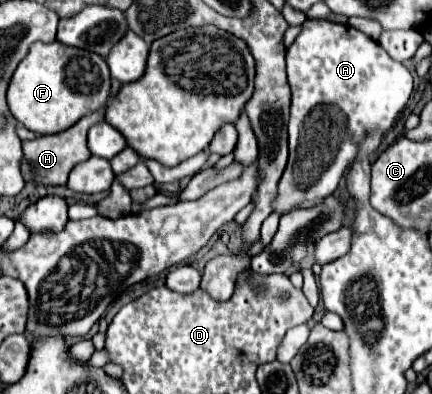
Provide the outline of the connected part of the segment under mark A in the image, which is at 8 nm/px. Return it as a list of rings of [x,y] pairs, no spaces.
[[[327,20],[303,22],[299,36],[287,50],[287,76],[293,94],[289,118],[291,156],[273,200],[273,212],[279,216],[297,210],[303,200],[331,196],[357,158],[361,140],[371,132],[389,132],[413,90],[413,78],[405,64],[391,60],[363,32]]]

